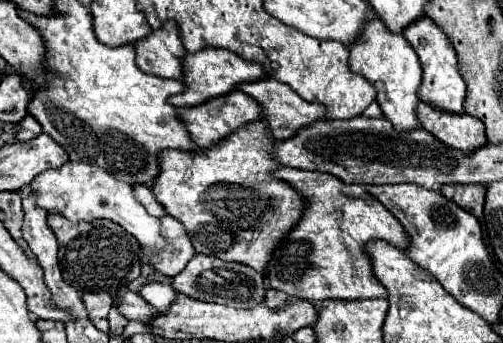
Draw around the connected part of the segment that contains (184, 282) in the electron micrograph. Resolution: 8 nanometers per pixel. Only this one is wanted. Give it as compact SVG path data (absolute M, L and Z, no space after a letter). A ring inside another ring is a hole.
M194 254L194 258L186 264L186 268L172 280L172 286L176 292L182 292L190 298L202 300L202 302L218 302L226 306L236 308L250 308L260 302L264 302L264 276L258 274L254 268L238 262L224 262L214 256Z

